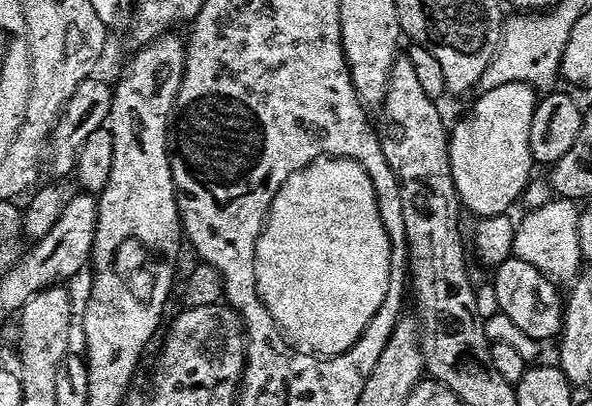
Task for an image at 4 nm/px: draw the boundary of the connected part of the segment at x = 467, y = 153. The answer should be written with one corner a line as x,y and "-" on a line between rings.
506,83
477,96
474,106
449,130
448,144
458,200
481,219
512,210
514,200
530,181
530,168
535,168
536,162
528,147
528,127
532,127
536,90
524,83

